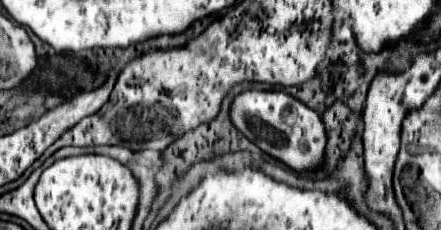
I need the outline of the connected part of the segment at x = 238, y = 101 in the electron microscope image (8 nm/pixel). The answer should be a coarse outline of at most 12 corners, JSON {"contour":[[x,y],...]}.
{"contour":[[284,91],[230,105],[246,139],[296,171],[324,159],[320,115]]}

